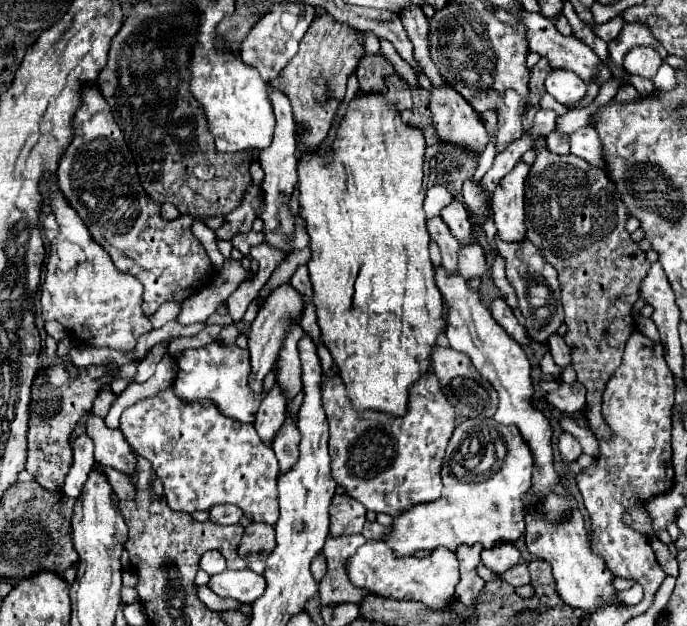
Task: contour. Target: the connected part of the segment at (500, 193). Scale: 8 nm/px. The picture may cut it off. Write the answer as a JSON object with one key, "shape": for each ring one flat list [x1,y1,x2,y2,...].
{"shape":[[522,161,502,179,500,187,492,195,494,223,498,237,508,243,526,241,524,225,524,181,530,167]]}

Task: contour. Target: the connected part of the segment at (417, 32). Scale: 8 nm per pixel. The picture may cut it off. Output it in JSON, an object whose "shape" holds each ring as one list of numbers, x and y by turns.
{"shape":[[406,9,406,13,400,13,400,17,402,17,402,23,406,25,406,33,408,33,410,41,414,43,414,57,416,57,422,73,432,81,432,85,446,85,428,53,430,23,428,23,428,17,424,15,424,11,422,9]]}

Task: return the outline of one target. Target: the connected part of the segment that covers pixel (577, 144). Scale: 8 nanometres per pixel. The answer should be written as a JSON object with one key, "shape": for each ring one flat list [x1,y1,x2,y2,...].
{"shape":[[592,125,582,127,580,131,570,135,570,147,572,153,580,159,584,159,586,163,590,163,596,169,604,169,606,171,606,159,604,159,604,149,602,149,602,141,596,133,596,129]]}

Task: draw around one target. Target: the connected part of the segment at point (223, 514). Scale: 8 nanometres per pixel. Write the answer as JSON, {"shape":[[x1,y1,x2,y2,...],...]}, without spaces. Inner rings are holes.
{"shape":[[214,505,210,509,210,521,218,523,218,525,234,525,240,521,242,517,242,509,238,509,236,505]]}

